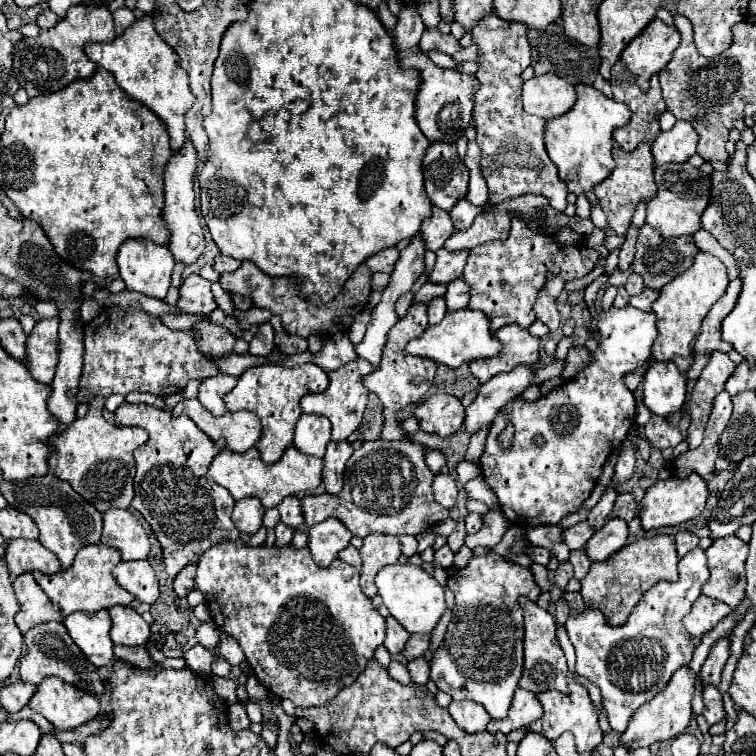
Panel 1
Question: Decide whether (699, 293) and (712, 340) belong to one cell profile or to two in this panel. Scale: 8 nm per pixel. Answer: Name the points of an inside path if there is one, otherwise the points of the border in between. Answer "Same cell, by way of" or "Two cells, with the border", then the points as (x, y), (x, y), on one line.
Two cells, with the border (687, 372), (694, 362), (694, 347), (700, 336), (702, 323), (712, 305), (715, 305), (718, 299), (726, 292), (729, 280)

